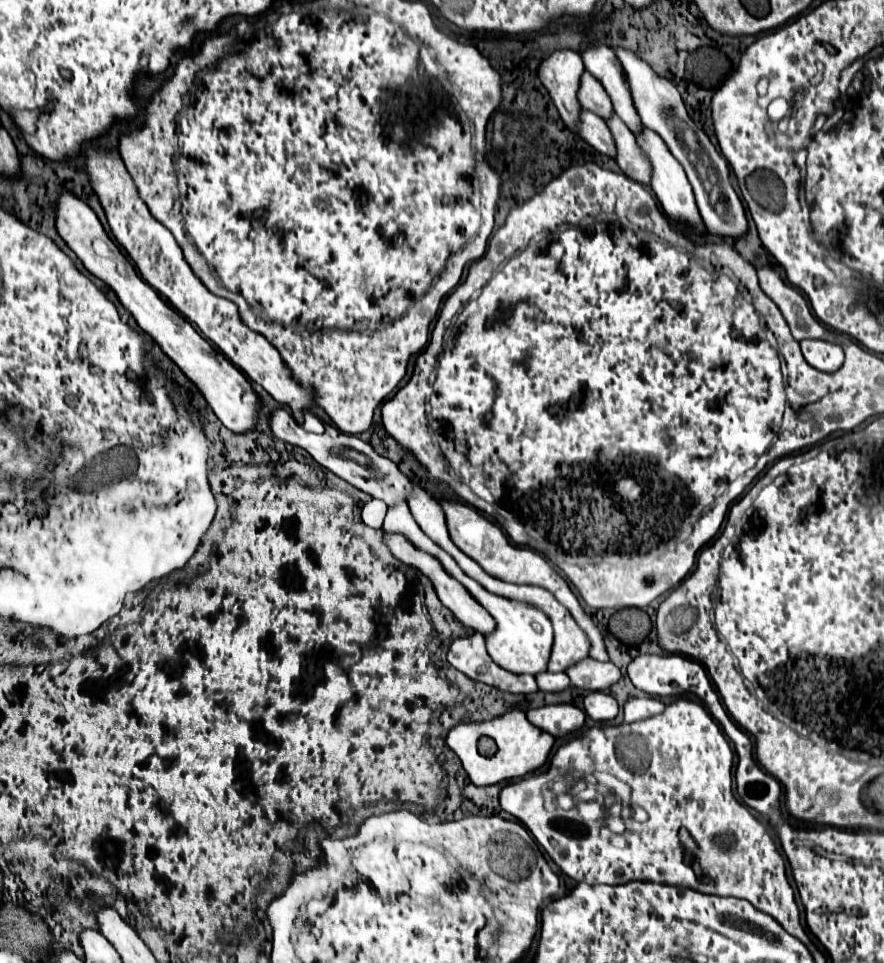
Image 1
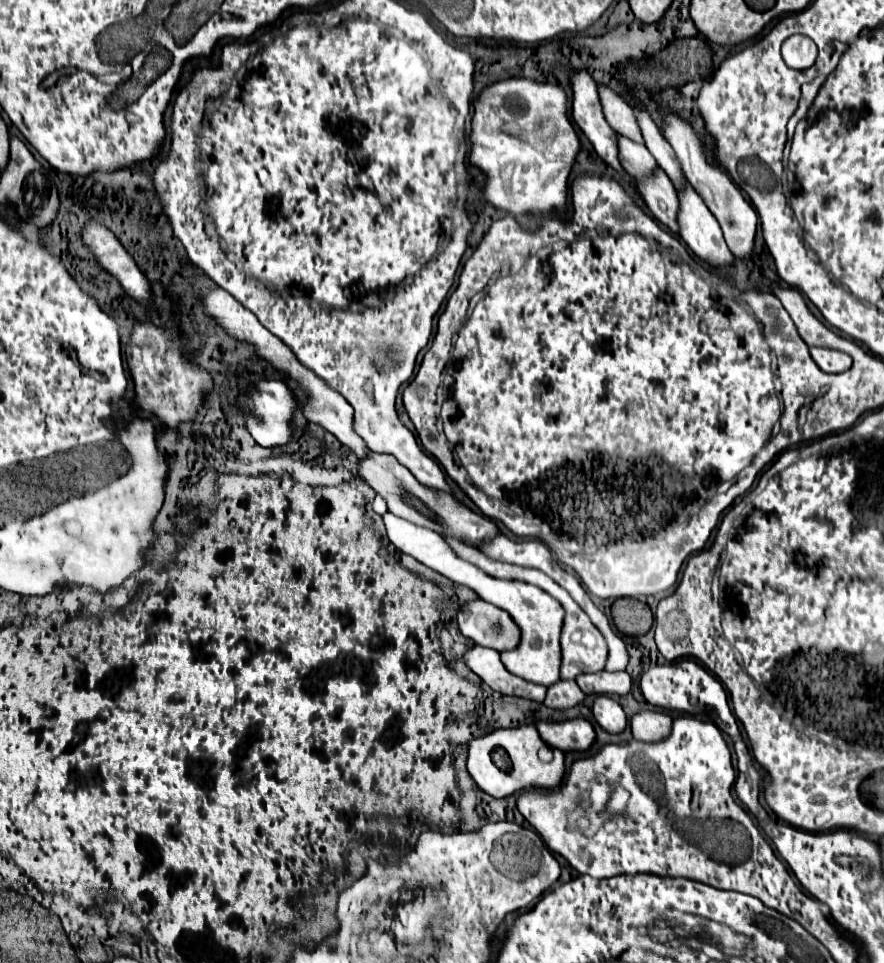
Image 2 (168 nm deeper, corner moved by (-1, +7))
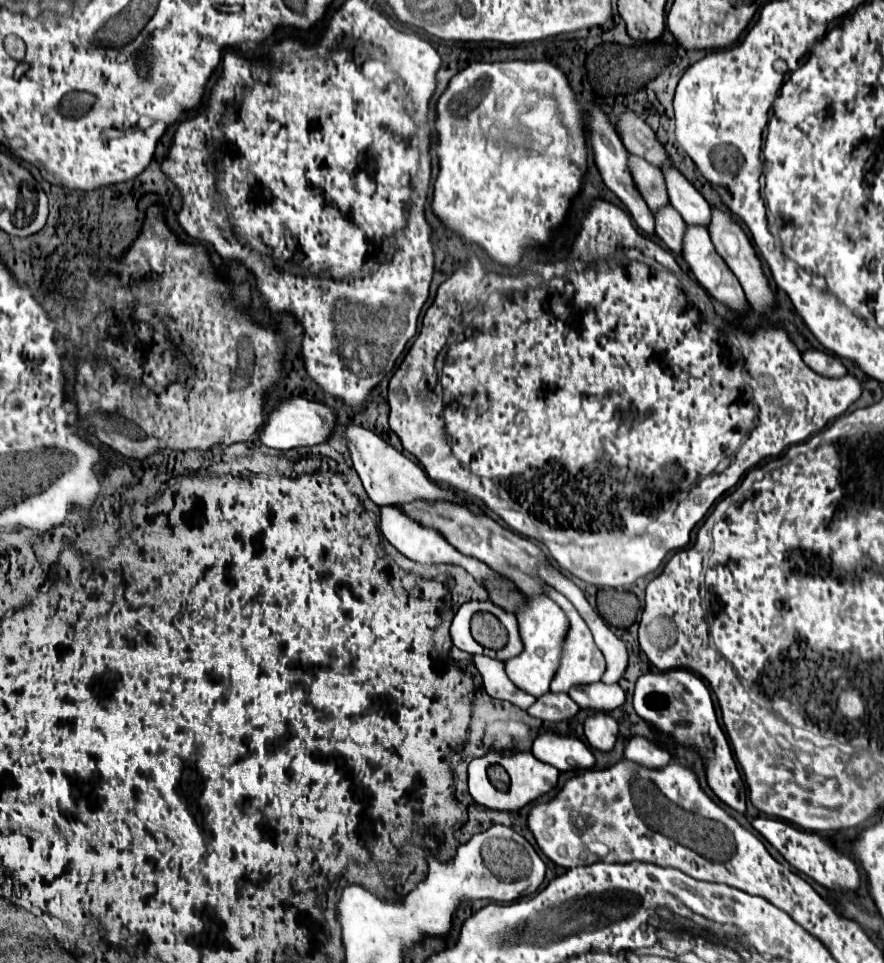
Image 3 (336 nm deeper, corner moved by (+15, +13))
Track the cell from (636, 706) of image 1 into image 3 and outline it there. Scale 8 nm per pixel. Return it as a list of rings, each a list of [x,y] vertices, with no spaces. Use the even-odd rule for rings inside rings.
[[[634,735],[628,743],[626,743],[626,751],[624,751],[628,761],[634,761],[636,765],[642,765],[646,769],[664,769],[670,763],[670,753],[656,747],[654,743],[650,743],[644,737]]]

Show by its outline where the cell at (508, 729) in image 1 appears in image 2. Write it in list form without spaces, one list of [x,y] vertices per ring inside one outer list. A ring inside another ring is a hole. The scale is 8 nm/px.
[[[524,723],[520,727],[512,729],[494,729],[482,737],[474,737],[468,741],[468,773],[476,781],[476,785],[492,795],[492,797],[508,797],[524,787],[556,787],[562,781],[564,775],[564,753],[556,747],[548,747],[546,741],[538,735],[536,727],[530,723]],[[494,747],[504,747],[510,755],[512,769],[502,771],[498,769],[492,759],[490,751]]]

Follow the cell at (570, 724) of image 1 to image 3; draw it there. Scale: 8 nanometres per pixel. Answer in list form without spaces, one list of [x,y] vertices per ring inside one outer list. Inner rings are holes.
[[[542,733],[532,745],[532,755],[538,761],[556,767],[558,771],[592,769],[596,765],[592,751],[572,735]]]

